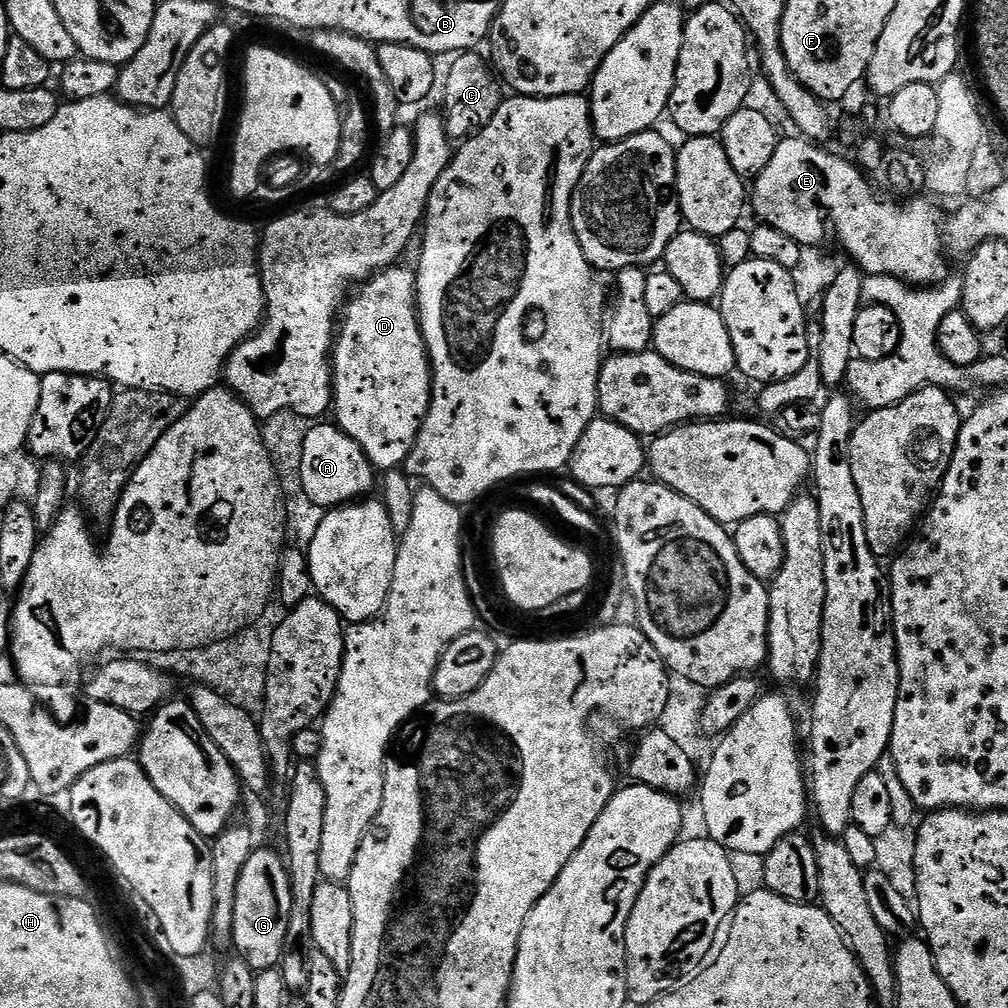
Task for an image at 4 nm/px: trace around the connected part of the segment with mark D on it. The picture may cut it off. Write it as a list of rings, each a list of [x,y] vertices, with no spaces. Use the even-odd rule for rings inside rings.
[[[411,267],[386,268],[359,285],[358,291],[343,309],[342,323],[330,359],[335,423],[350,438],[354,438],[358,446],[362,446],[373,468],[385,470],[401,467],[412,453],[432,401],[432,362],[428,359],[428,347],[424,345],[424,335],[420,329],[420,313],[416,307],[416,274]]]

